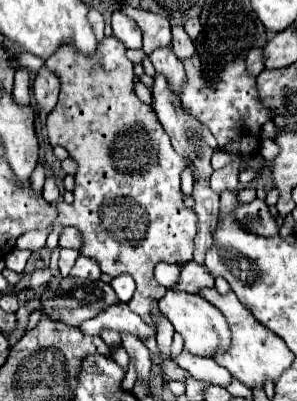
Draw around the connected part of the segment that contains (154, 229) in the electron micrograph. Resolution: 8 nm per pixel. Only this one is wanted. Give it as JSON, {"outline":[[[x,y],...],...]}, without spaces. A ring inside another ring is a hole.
{"outline":[[[106,37],[106,39],[102,39],[96,57],[82,57],[82,53],[76,53],[74,49],[68,49],[68,45],[66,45],[64,49],[58,49],[58,53],[52,55],[52,57],[46,61],[46,67],[48,67],[52,73],[56,73],[58,79],[60,79],[60,99],[58,99],[58,105],[54,107],[54,111],[52,111],[52,113],[48,115],[48,119],[46,119],[48,139],[50,139],[50,145],[52,145],[52,147],[56,147],[56,145],[64,147],[64,149],[68,151],[68,155],[78,163],[78,171],[76,171],[76,175],[74,175],[74,191],[72,191],[72,193],[74,193],[74,201],[72,201],[70,205],[56,205],[58,217],[56,217],[54,225],[50,225],[50,227],[52,227],[52,229],[54,229],[56,225],[72,225],[72,227],[76,227],[76,229],[82,233],[82,247],[80,247],[80,253],[82,253],[84,257],[94,259],[94,261],[100,265],[102,273],[108,273],[110,277],[116,277],[116,275],[120,275],[120,273],[130,273],[130,275],[134,277],[134,281],[136,281],[136,291],[127,305],[134,313],[138,313],[148,325],[154,327],[154,323],[152,323],[152,319],[150,319],[150,299],[160,299],[160,297],[164,297],[164,293],[166,293],[166,287],[158,285],[158,283],[154,281],[154,277],[152,277],[154,265],[156,265],[158,261],[182,263],[182,265],[184,265],[184,263],[188,263],[188,261],[192,259],[192,239],[194,239],[194,235],[196,235],[196,215],[192,213],[192,209],[186,209],[186,207],[184,207],[184,203],[182,203],[182,201],[184,201],[184,195],[182,195],[182,191],[180,191],[180,173],[184,171],[184,167],[188,165],[188,161],[172,149],[170,137],[168,137],[166,131],[162,129],[162,125],[160,125],[160,121],[158,121],[154,109],[152,109],[150,105],[142,103],[142,101],[136,97],[136,93],[134,93],[134,71],[132,71],[132,63],[130,63],[128,57],[126,57],[124,45],[122,45],[120,41],[116,41],[116,37]]]}

